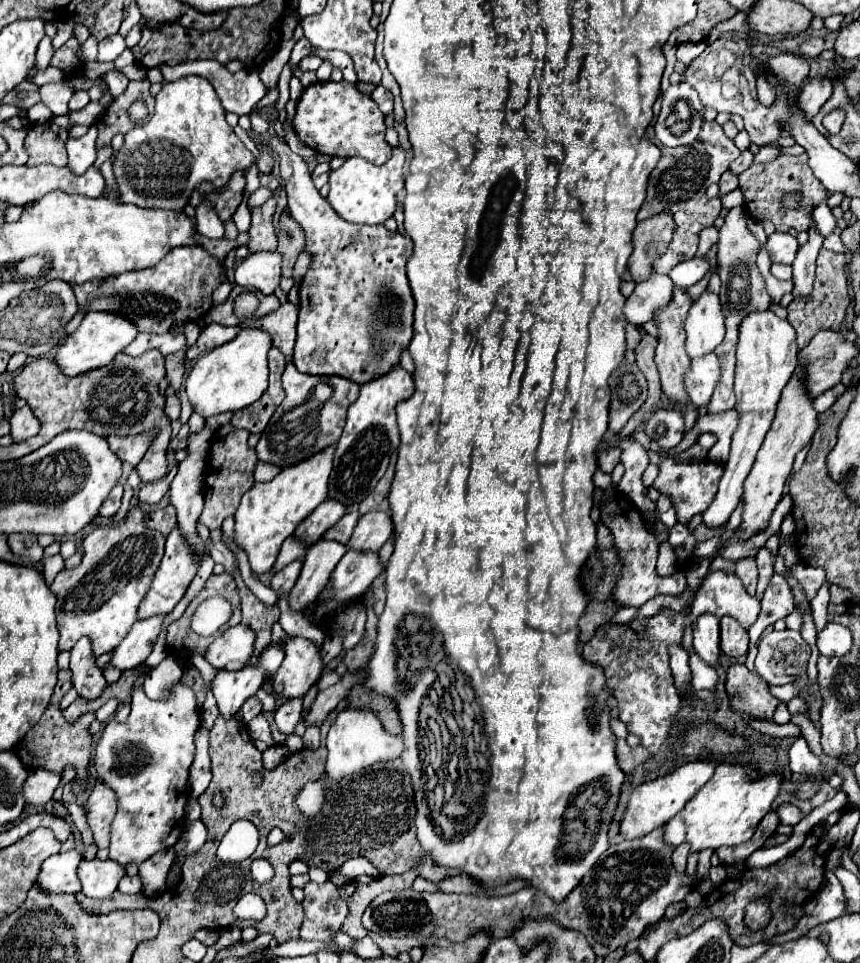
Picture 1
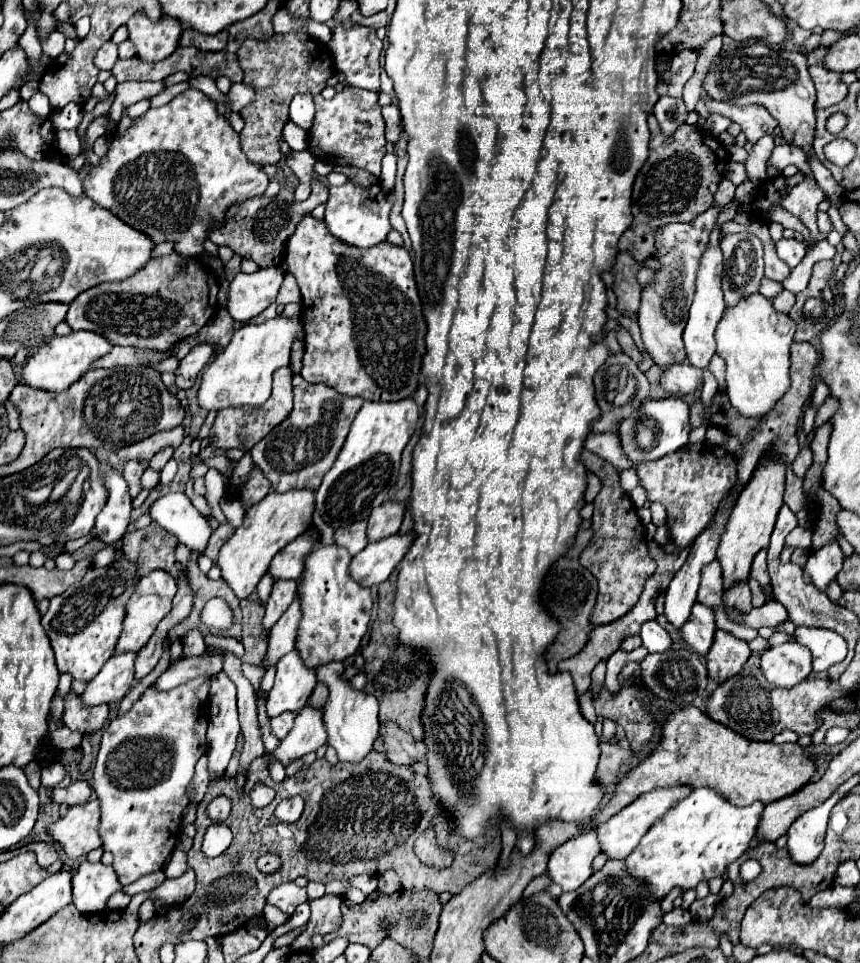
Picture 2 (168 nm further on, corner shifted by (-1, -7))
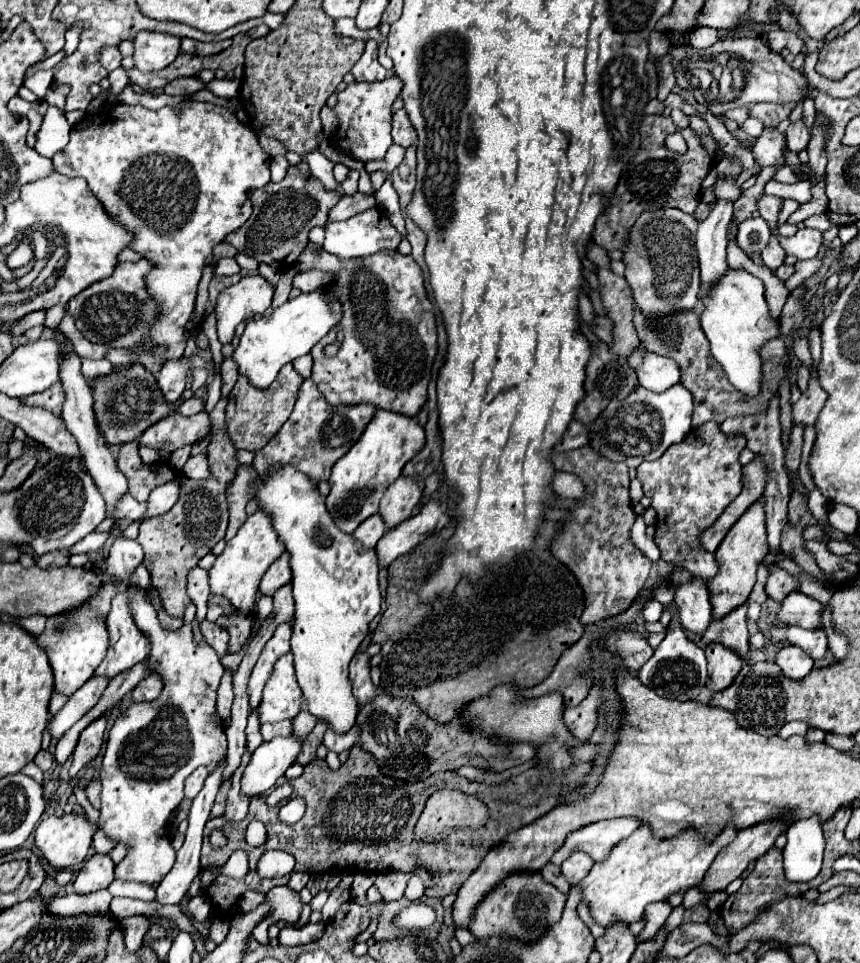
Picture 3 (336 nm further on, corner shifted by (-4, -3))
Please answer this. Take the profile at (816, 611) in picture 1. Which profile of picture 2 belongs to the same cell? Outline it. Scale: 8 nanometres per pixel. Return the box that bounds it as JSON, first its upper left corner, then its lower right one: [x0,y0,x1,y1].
[803,542,843,592]

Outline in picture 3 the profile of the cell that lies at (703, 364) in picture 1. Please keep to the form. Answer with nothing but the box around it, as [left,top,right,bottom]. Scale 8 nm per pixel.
[636,352,680,392]

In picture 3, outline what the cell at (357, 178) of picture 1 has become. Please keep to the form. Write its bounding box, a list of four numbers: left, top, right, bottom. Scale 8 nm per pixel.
[324,208,402,260]

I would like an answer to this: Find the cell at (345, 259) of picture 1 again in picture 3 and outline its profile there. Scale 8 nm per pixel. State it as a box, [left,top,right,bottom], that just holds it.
[296,244,438,416]

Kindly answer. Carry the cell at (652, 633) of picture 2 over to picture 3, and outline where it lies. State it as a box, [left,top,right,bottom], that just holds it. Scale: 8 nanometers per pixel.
[642,600,664,622]

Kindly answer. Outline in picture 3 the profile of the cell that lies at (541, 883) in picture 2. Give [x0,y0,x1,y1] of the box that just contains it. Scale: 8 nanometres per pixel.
[542,864,570,894]

